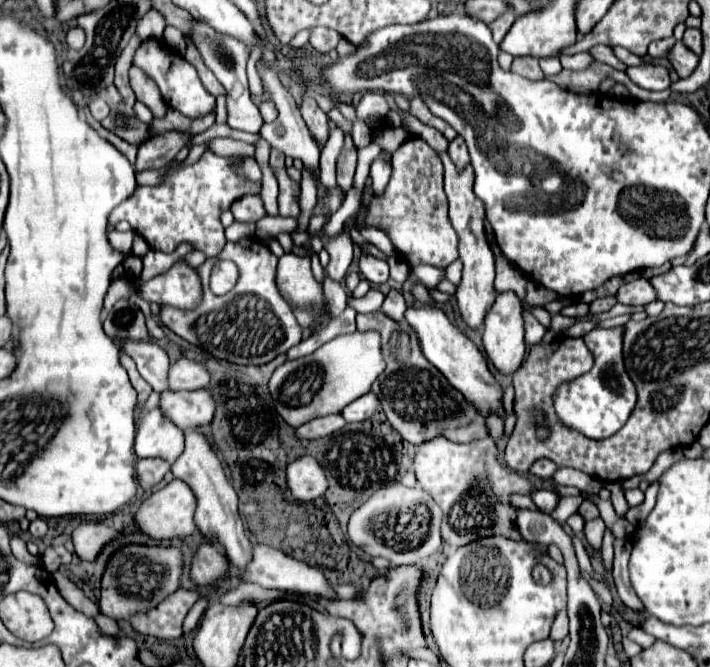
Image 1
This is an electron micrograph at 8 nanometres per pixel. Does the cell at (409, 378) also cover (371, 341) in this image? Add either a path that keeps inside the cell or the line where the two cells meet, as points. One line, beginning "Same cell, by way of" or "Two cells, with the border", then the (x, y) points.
Two cells, with the border (356, 329), (364, 331), (374, 328), (374, 330), (379, 330), (381, 334), (386, 369), (382, 375), (379, 375), (375, 383)

